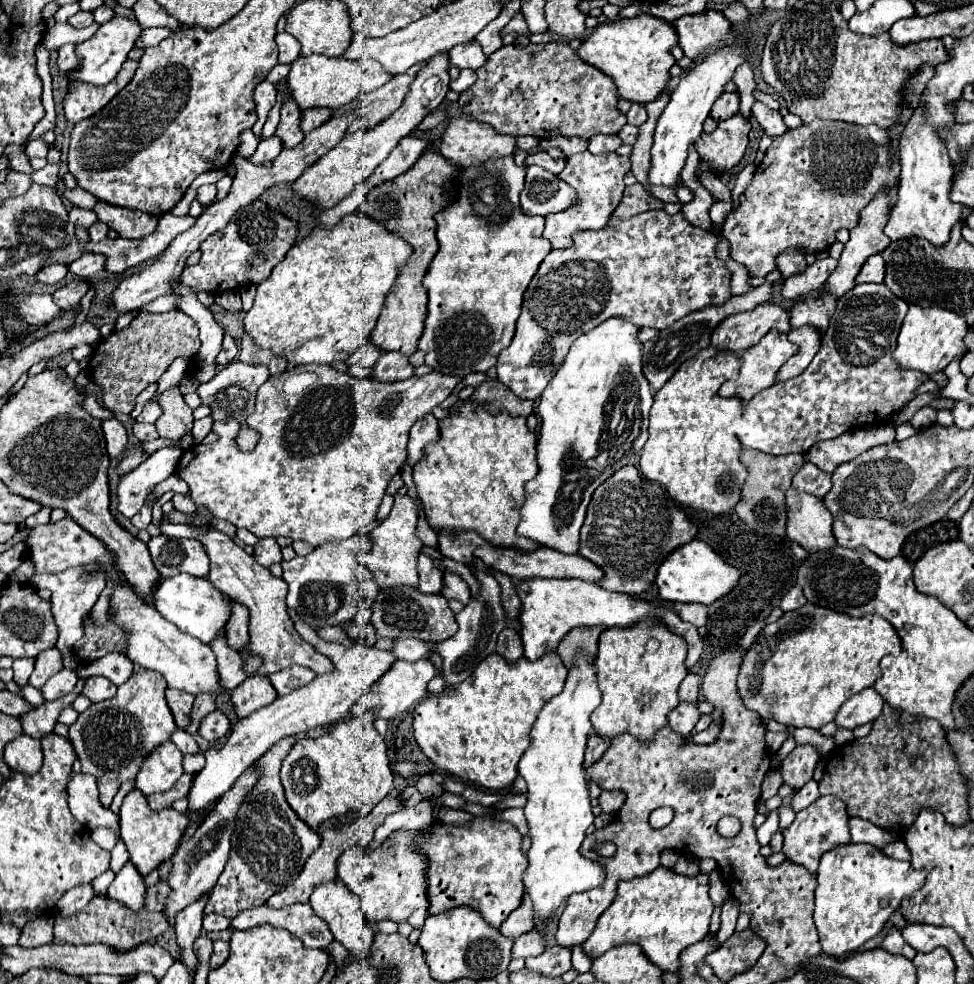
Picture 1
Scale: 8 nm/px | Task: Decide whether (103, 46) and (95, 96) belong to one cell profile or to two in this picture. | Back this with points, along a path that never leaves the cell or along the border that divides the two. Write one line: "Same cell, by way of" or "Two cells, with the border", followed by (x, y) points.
Two cells, with the border (69, 83), (84, 82), (97, 86), (107, 85), (116, 79), (120, 69), (129, 59)

